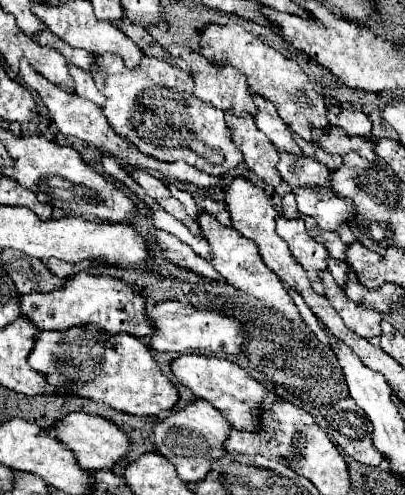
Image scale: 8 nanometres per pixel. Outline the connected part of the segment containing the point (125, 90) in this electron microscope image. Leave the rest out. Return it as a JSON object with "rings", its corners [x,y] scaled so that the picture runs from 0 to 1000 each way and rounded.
{"rings":[[[237,115],[242,143],[227,147],[242,184],[262,192],[252,224],[281,257],[351,309],[400,325],[459,325],[519,354],[558,354],[602,329],[602,313],[578,293],[553,228],[489,204],[474,156],[415,123],[360,115],[341,139],[311,139],[296,115]]]}

